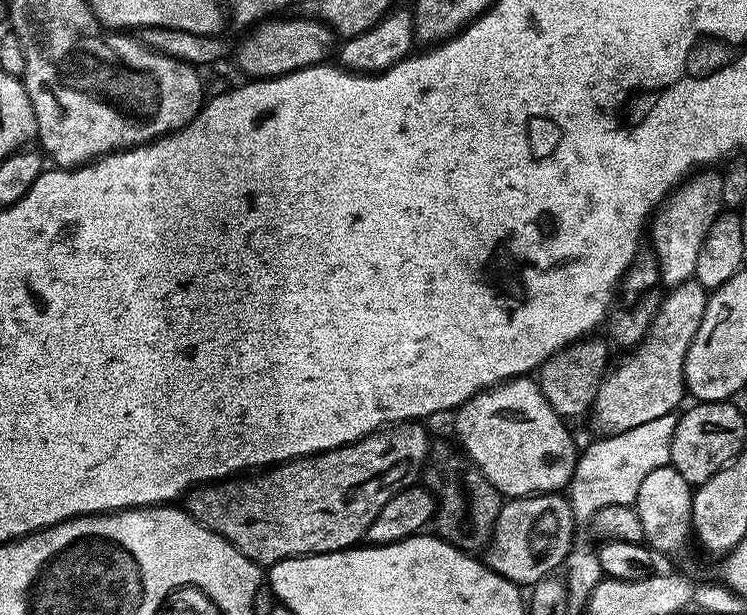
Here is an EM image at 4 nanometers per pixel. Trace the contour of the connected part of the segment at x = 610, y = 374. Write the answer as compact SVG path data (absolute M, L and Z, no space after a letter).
M693 278L671 289L661 299L652 325L648 328L648 334L639 348L625 355L628 357L617 368L609 367L596 390L590 412L591 415L596 415L596 424L601 428L601 433L634 430L634 426L643 426L645 422L651 422L654 418L662 418L662 414L673 414L681 407L680 399L686 396L686 354L702 322L708 297L706 289Z

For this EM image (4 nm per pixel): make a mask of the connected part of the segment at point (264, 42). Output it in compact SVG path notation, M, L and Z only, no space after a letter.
M293 14L289 20L272 19L276 18L257 23L237 48L235 45L236 64L248 75L245 77L285 76L315 64L325 63L327 56L324 55L331 50L332 40L334 41L333 33L327 24L299 14Z

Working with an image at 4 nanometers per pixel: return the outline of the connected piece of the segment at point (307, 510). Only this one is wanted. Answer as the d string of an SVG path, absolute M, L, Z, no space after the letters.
M420 422L389 424L363 436L358 442L329 452L287 460L285 464L277 464L255 474L205 484L187 497L187 511L202 526L229 540L253 564L271 566L291 556L341 552L365 539L370 522L378 518L382 506L386 506L396 492L413 487L421 479L430 455L430 439L424 426Z

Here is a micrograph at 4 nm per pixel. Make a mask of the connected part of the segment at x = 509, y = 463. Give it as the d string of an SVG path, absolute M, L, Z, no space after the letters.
M517 376L514 380L505 380L503 384L486 388L477 396L470 397L467 404L463 405L455 416L456 436L461 444L459 447L466 453L467 459L471 460L495 486L501 497L556 494L567 489L576 465L578 447L576 448L567 426L564 425L567 423L552 409L550 402L546 402L535 379Z

